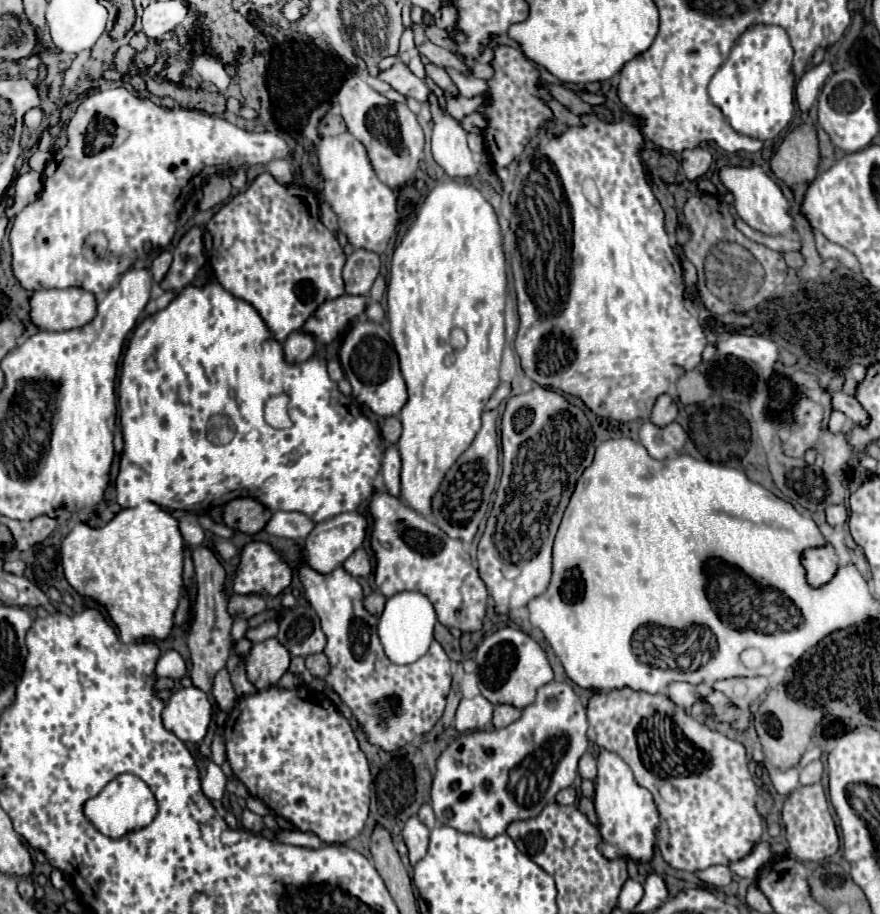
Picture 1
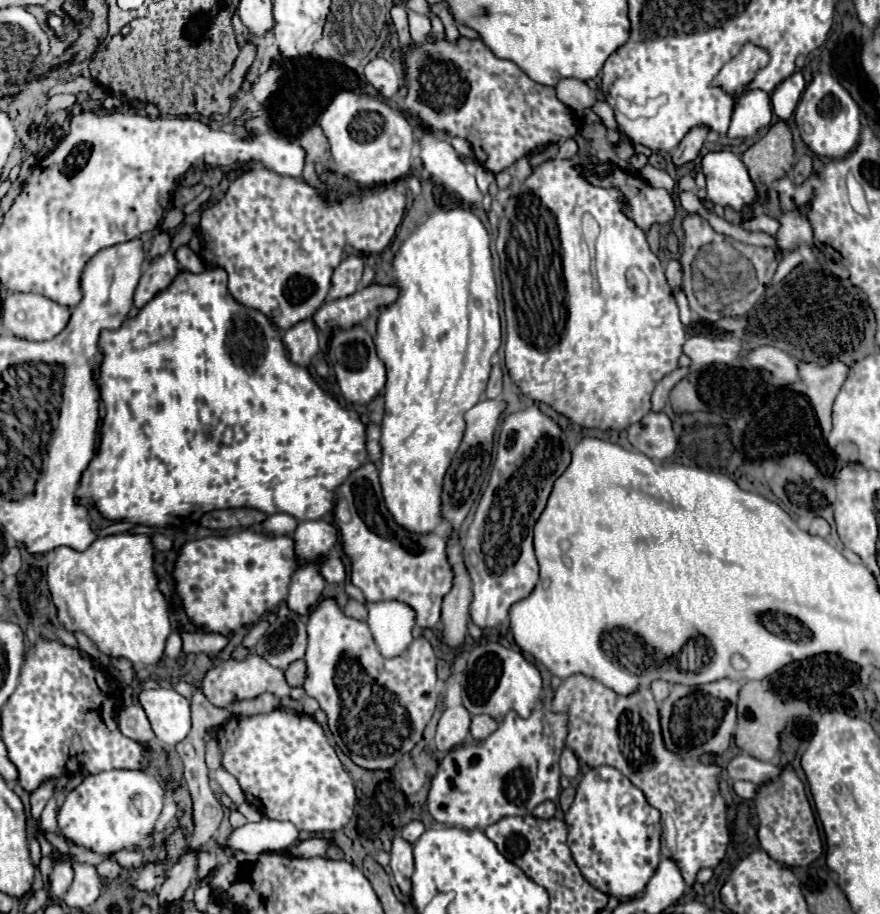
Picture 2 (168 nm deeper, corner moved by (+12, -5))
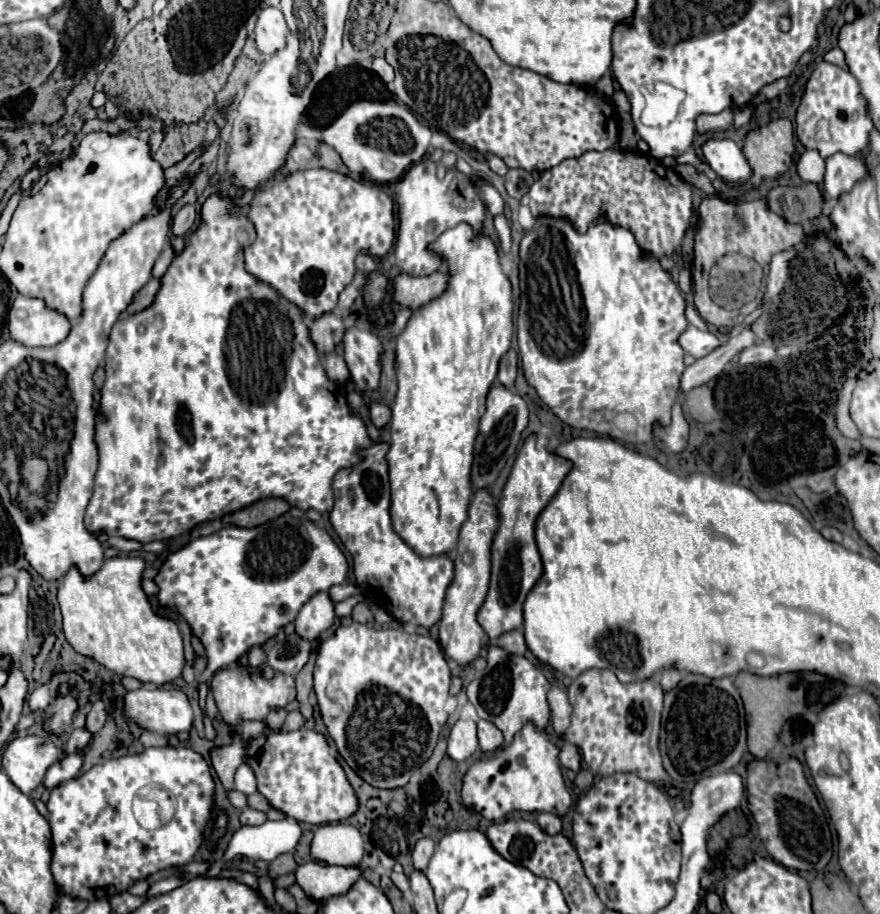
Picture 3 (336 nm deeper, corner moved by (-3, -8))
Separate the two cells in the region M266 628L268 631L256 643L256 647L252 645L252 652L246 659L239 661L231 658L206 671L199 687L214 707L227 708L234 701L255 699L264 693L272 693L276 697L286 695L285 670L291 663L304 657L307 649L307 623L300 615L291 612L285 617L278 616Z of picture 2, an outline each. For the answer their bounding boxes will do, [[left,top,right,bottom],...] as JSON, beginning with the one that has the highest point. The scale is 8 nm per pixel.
[[252,613,307,672],[199,652,286,708]]

